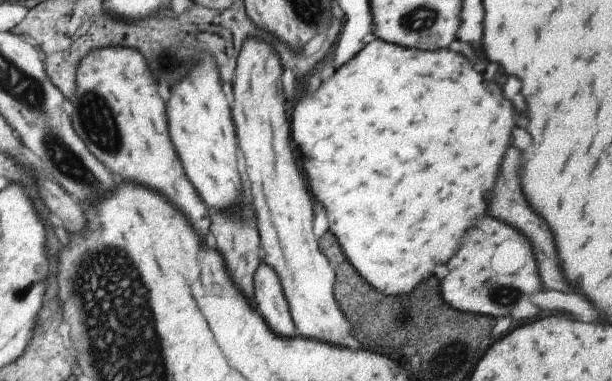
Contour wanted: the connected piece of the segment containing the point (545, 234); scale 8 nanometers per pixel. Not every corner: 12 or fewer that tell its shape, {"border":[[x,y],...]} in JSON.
{"border":[[507,148],[489,214],[521,230],[543,286],[571,292],[545,222],[521,192],[521,154]]}

